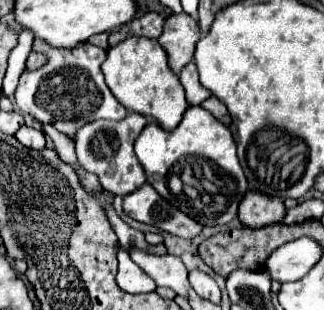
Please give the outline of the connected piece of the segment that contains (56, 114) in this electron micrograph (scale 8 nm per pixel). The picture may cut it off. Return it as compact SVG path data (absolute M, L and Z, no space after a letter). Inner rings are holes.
M36 38L36 52L48 56L48 64L34 72L22 72L20 84L16 88L16 106L36 118L42 124L56 126L58 132L66 134L74 140L76 132L94 120L122 120L126 116L126 108L112 96L104 82L104 74L100 70L106 60L106 50L92 46L90 42L82 42L76 48L52 48L44 40Z

